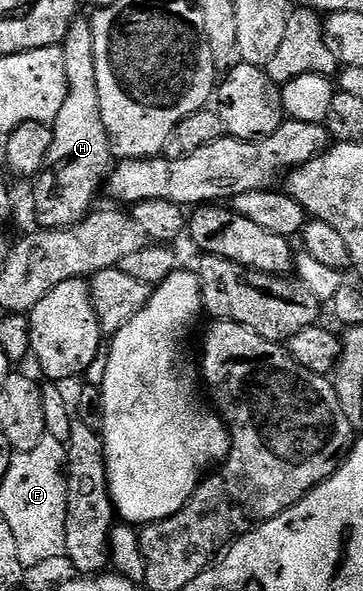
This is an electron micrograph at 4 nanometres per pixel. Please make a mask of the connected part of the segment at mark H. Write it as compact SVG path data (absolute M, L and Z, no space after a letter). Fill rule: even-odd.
M77 17L70 24L66 32L62 49L65 56L66 80L68 81L68 95L62 104L62 112L58 112L56 121L52 126L52 143L50 152L44 161L44 168L35 179L34 196L48 196L48 228L70 226L80 221L85 214L93 209L92 201L96 193L101 193L102 183L110 170L110 163L114 154L110 149L108 133L102 124L102 108L98 100L98 72L94 68L94 32L91 21L87 17Z

